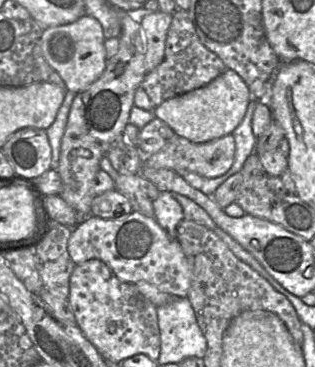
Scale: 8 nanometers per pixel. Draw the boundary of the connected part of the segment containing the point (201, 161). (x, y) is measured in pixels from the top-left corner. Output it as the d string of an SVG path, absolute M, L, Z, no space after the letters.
M175 134L172 141L160 151L144 156L142 165L153 169L172 170L177 174L179 171L188 171L205 178L216 178L231 168L234 159L235 141L231 134L205 143L193 143Z

